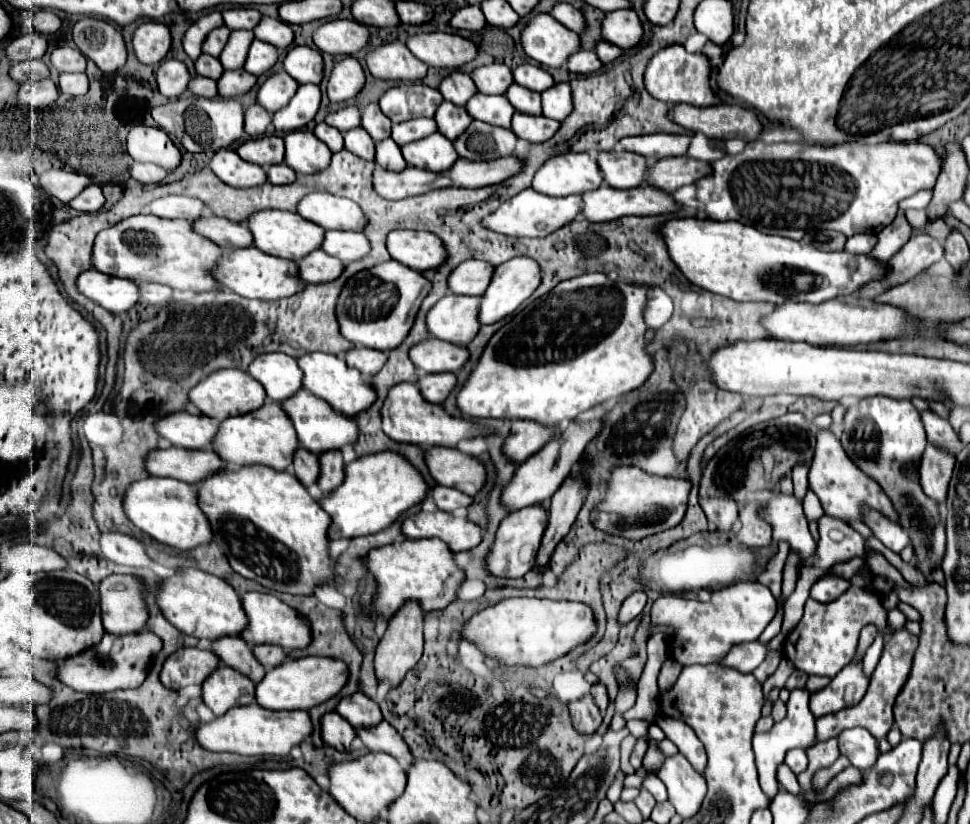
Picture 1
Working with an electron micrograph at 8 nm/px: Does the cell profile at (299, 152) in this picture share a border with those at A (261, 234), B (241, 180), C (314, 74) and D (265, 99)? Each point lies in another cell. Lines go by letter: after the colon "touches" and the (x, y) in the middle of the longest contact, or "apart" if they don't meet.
A: apart
B: apart
C: apart
D: apart

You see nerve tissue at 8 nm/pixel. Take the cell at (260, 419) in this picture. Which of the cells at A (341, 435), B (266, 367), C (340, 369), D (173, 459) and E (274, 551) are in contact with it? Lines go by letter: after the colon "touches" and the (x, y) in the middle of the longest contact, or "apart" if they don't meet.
A: touches (290, 423)
B: touches (274, 401)
C: apart
D: touches (218, 456)
E: touches (259, 464)

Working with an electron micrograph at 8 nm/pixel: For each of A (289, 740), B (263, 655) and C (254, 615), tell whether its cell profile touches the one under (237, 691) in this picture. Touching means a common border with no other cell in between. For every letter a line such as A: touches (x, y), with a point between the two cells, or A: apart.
A: touches (235, 706)
B: apart
C: apart

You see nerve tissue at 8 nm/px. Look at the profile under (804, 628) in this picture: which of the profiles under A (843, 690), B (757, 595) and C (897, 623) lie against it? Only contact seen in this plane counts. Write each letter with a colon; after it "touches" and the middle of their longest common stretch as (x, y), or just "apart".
A: touches (843, 667)
B: apart
C: touches (886, 621)

